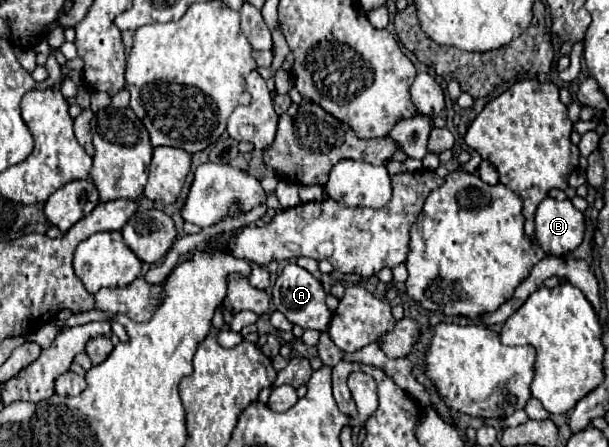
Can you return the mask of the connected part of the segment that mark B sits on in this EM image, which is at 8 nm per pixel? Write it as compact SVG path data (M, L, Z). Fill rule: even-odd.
M544 198L536 210L536 216L534 216L534 222L536 222L536 238L538 238L538 244L542 246L542 250L550 256L564 256L572 250L576 250L584 238L584 216L580 210L576 210L572 206L570 200L554 200L554 198Z

